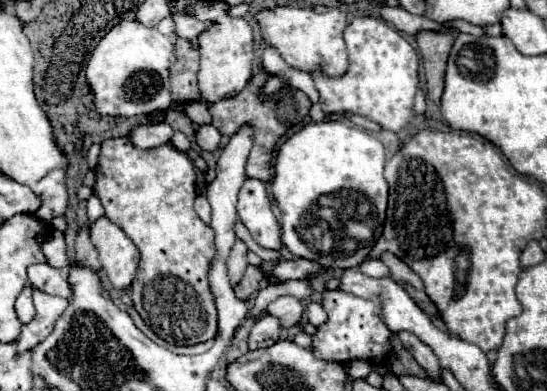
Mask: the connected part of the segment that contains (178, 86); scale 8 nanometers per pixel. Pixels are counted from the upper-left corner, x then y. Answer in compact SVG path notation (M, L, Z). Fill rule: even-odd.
M177 38L177 62L171 66L171 98L179 104L201 100L197 88L199 52L189 46L183 38Z

